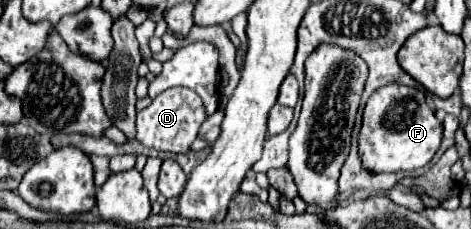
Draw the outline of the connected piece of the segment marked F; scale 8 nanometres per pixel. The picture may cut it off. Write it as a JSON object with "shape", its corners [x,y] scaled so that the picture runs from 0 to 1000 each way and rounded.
{"shape":[[[832,362],[790,406],[773,476],[764,572],[764,686],[769,721],[790,755],[883,747],[900,729],[938,616],[938,537],[904,450],[904,406],[883,380]]]}

